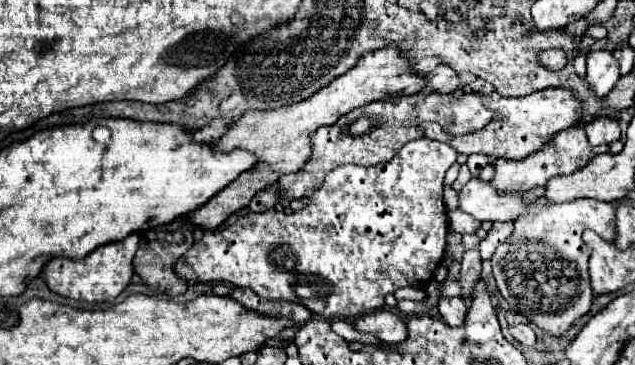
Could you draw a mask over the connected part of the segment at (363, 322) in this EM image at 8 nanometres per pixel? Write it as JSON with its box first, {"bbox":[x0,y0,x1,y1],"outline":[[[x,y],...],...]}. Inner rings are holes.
{"bbox":[353,310,407,344],"outline":[[[377,310],[377,312],[365,314],[365,316],[357,318],[353,322],[353,326],[359,332],[375,336],[383,344],[399,344],[407,338],[405,322],[391,310]]]}

